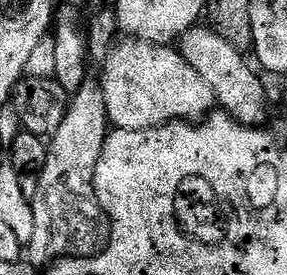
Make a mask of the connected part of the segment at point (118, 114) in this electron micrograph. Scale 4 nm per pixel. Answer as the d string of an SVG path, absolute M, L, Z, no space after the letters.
M143 40L141 45L124 45L124 49L116 49L116 57L108 61L108 113L107 120L112 120L113 126L130 128L132 126L157 125L159 122L174 121L185 116L182 111L174 111L174 103L180 97L194 97L194 115L205 108L206 99L210 97L209 87L202 81L195 70L185 64L179 52L171 48L161 47L155 43Z

